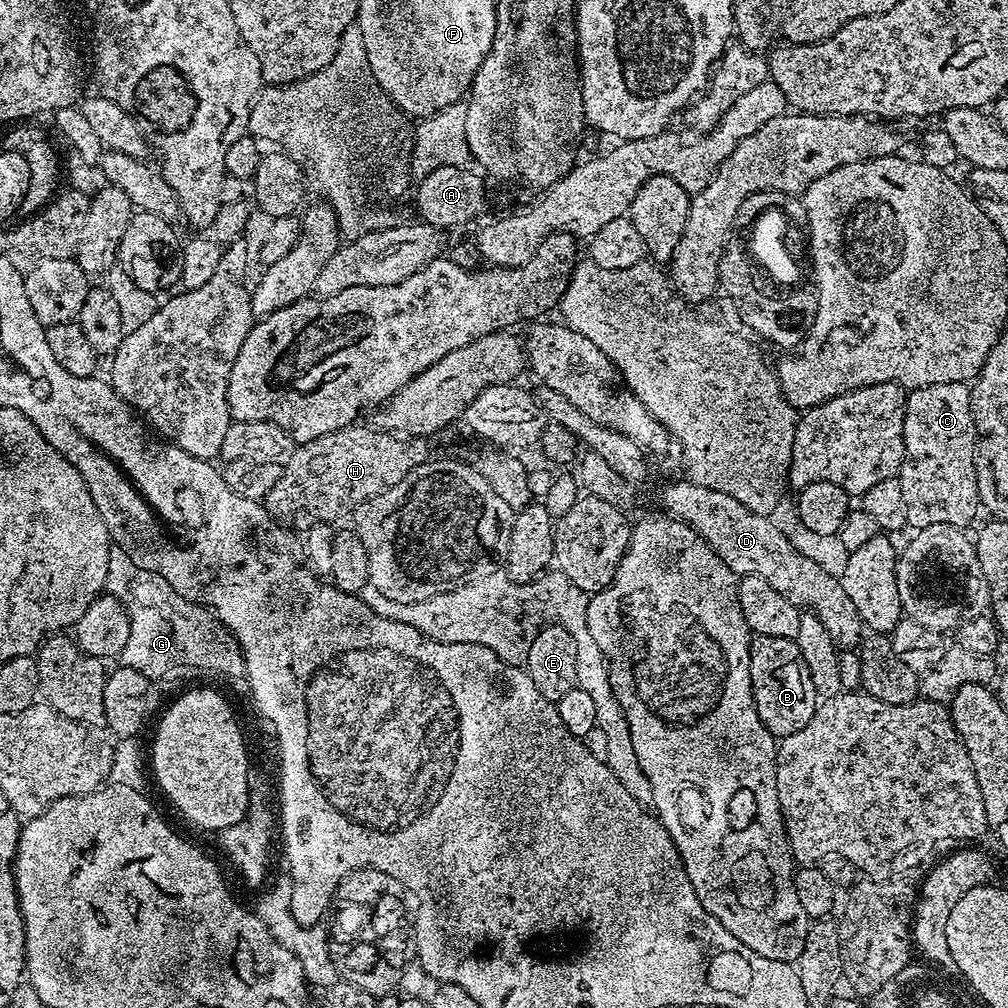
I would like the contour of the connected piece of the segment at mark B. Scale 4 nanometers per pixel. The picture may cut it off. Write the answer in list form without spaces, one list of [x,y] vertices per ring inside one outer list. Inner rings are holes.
[[[756,636],[750,646],[750,682],[758,718],[762,718],[773,736],[783,738],[794,734],[814,718],[818,697],[795,640]]]

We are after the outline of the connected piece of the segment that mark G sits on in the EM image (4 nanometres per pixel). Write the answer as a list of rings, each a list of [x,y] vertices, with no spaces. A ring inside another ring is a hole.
[[[112,547],[110,558],[106,561],[107,595],[112,596],[122,604],[130,620],[129,637],[126,646],[122,646],[118,657],[119,663],[130,670],[138,670],[138,674],[146,674],[149,680],[157,681],[176,668],[192,668],[200,670],[210,676],[218,678],[239,678],[244,676],[244,655],[237,644],[237,640],[227,630],[211,611],[205,606],[192,603],[183,598],[166,578],[152,570],[142,570],[131,560],[126,550]]]

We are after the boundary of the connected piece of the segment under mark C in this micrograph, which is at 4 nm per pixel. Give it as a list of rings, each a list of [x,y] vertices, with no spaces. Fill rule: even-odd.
[[[938,382],[934,386],[913,388],[904,402],[904,461],[900,467],[902,502],[906,505],[907,527],[954,526],[967,529],[981,511],[976,481],[976,427],[970,410],[972,393],[967,383]]]

